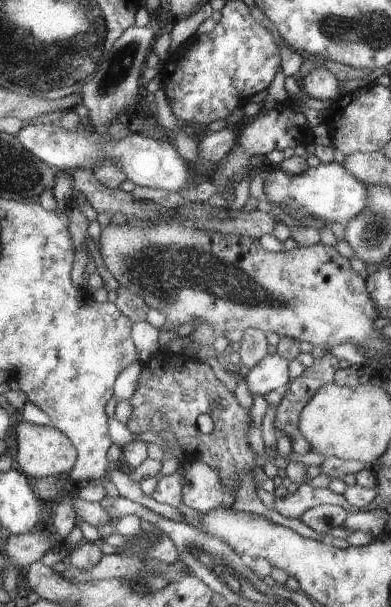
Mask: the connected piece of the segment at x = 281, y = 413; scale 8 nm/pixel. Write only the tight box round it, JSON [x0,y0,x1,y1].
[274,351,339,459]

